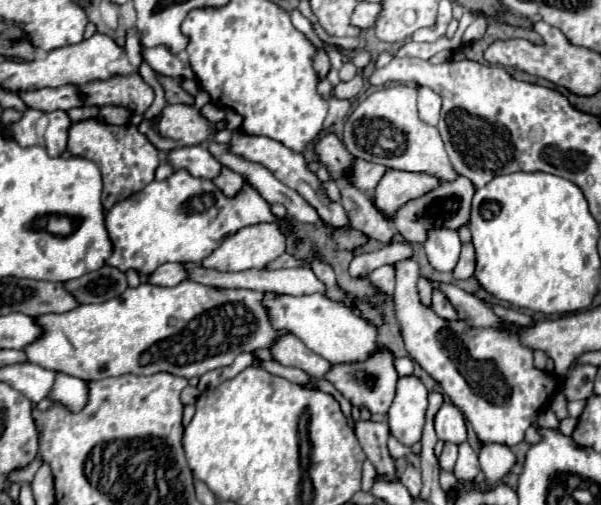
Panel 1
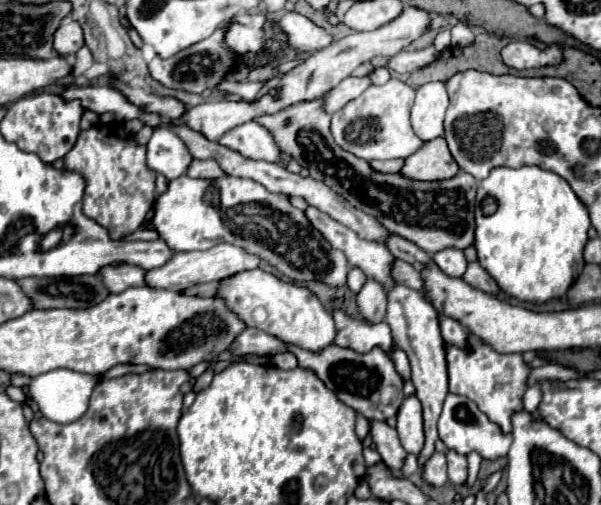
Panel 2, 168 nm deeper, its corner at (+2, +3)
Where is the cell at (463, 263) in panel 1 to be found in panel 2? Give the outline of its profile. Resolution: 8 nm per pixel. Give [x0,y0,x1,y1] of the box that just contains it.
[462,261,498,295]

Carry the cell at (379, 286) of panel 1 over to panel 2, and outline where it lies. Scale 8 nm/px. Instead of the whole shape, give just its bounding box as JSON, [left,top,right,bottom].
[358,279,388,321]

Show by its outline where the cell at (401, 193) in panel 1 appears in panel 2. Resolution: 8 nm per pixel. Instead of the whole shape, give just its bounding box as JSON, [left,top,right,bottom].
[400,137,458,181]

